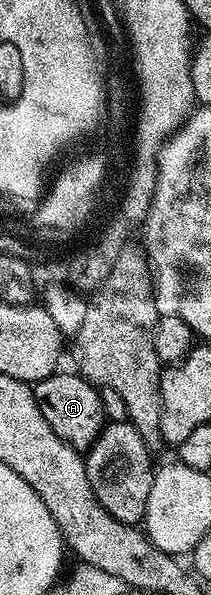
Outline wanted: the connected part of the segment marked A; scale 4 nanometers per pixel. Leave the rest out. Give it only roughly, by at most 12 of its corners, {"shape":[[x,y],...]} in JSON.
{"shape":[[76,372],[32,386],[43,419],[87,451],[107,424],[102,394]]}

